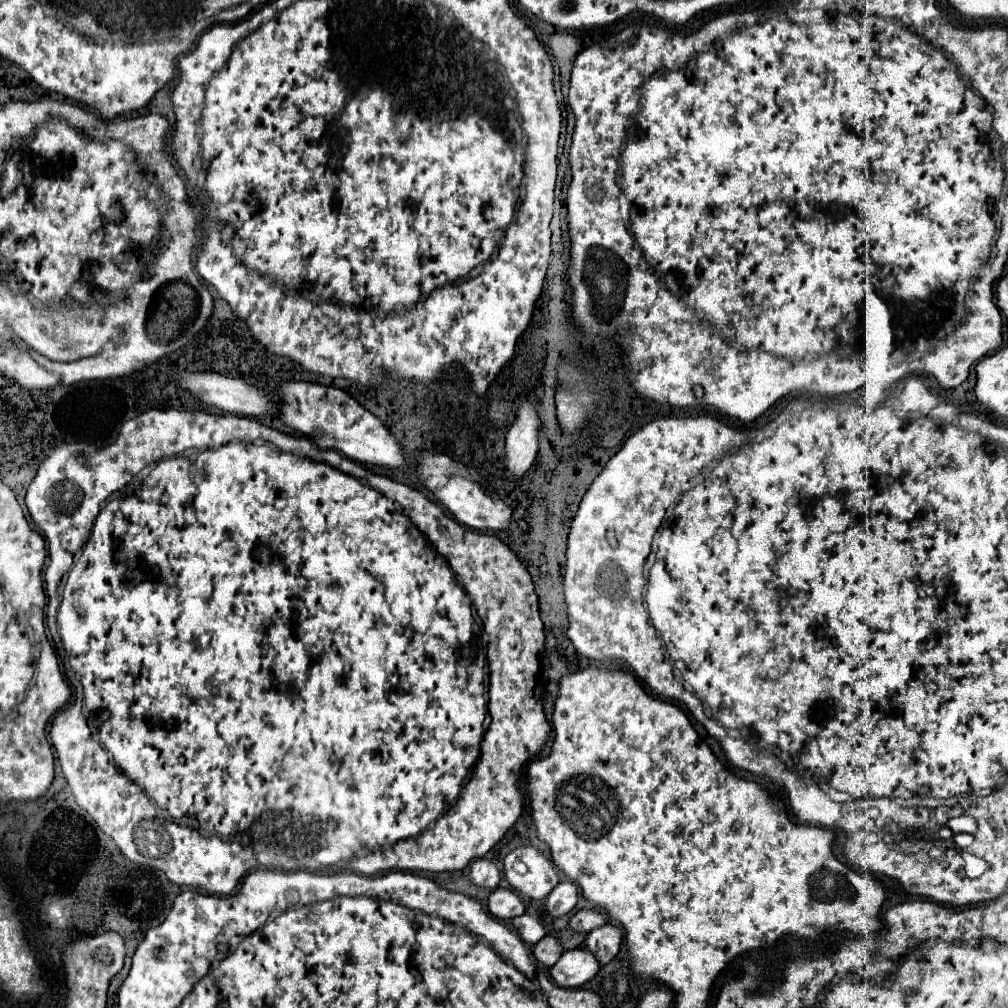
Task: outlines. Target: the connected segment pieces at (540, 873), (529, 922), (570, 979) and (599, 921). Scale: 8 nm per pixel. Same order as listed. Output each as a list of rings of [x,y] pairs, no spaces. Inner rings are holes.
[[[520,846],[504,858],[504,876],[512,890],[530,900],[544,900],[560,882],[558,868],[534,846]]]
[[[522,914],[522,916],[514,918],[512,926],[528,946],[534,946],[538,940],[542,940],[546,936],[546,930],[540,924],[540,920],[530,914]]]
[[[574,948],[560,956],[560,960],[550,968],[550,978],[562,988],[580,988],[592,980],[598,972],[596,956],[586,948]]]
[[[580,910],[570,918],[570,928],[582,934],[588,934],[594,928],[600,928],[604,924],[606,924],[606,918],[598,910]]]

